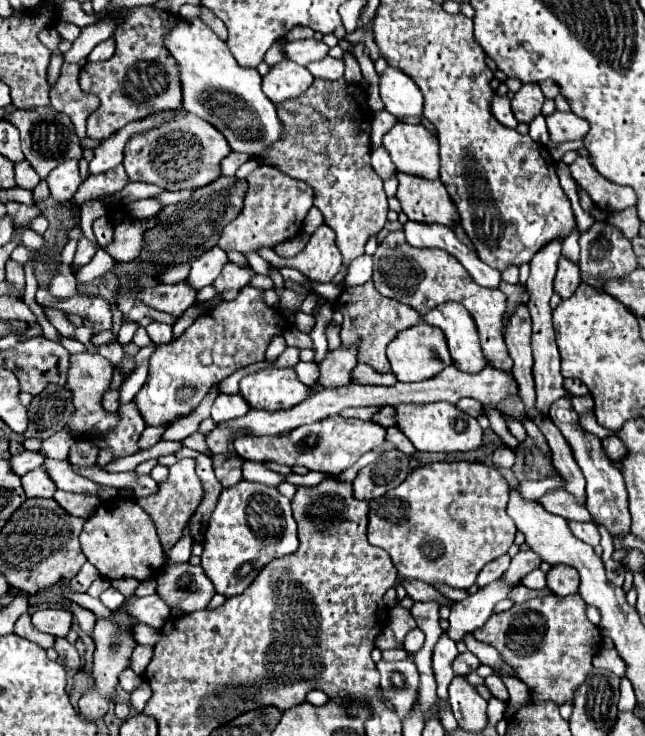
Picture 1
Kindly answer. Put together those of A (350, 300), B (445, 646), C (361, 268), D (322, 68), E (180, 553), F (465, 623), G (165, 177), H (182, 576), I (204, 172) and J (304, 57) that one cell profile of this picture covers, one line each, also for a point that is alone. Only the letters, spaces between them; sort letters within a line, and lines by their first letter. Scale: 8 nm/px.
A
B
C
D
E
F
G I
H
J

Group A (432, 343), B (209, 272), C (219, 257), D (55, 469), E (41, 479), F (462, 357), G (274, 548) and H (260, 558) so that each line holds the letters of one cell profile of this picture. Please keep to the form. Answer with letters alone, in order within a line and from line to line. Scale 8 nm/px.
A
B C
D
E
F
G H

